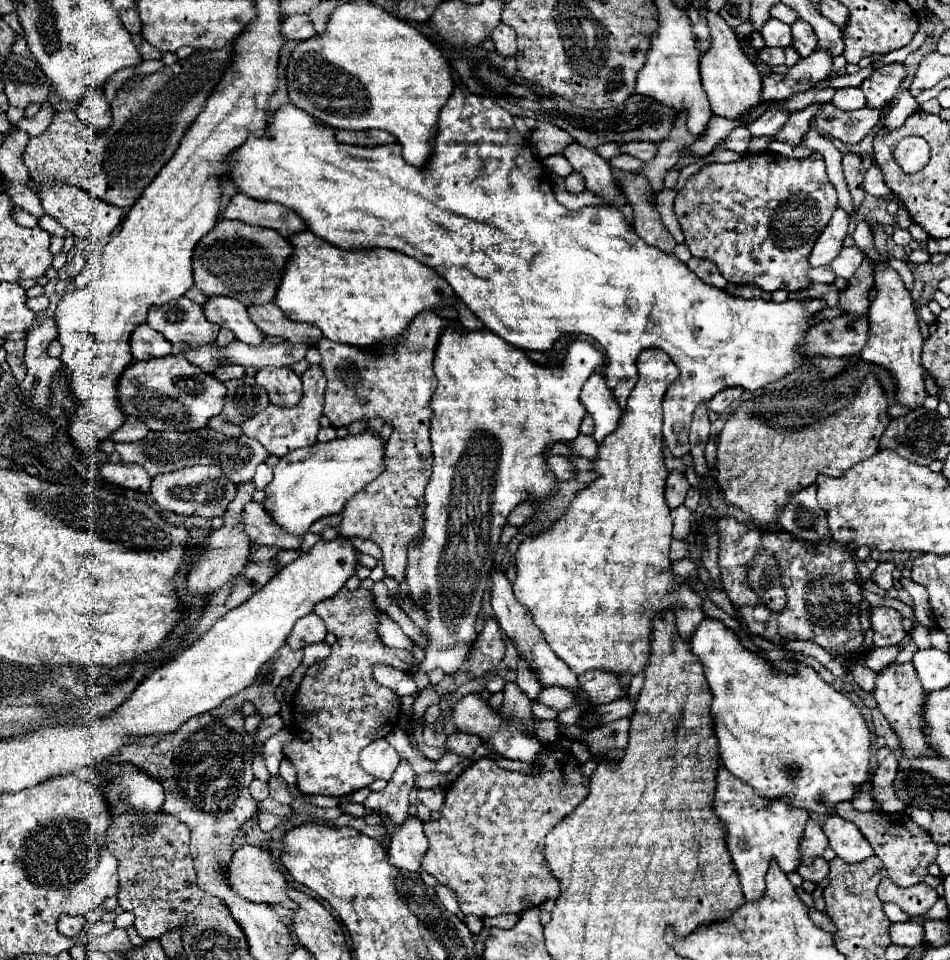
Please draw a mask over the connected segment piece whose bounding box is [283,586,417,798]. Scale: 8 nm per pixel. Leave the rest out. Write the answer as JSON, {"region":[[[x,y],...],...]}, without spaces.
{"region":[[[343,586],[335,596],[319,602],[313,612],[323,618],[327,630],[337,636],[337,642],[333,644],[331,654],[323,662],[307,668],[307,672],[299,684],[295,702],[293,702],[295,704],[293,706],[293,722],[297,726],[297,730],[307,730],[311,734],[311,740],[303,742],[299,736],[295,736],[295,740],[289,746],[285,746],[283,752],[293,762],[295,770],[297,770],[299,792],[339,798],[339,796],[347,796],[351,792],[357,792],[361,788],[371,786],[371,782],[375,778],[371,778],[371,774],[367,774],[359,766],[359,750],[377,738],[385,738],[399,724],[399,716],[401,716],[399,696],[393,690],[383,688],[381,684],[375,682],[373,666],[387,664],[387,666],[393,666],[403,672],[415,672],[417,666],[415,666],[411,651],[395,650],[391,646],[385,646],[381,642],[381,638],[377,636],[379,612],[383,612],[383,610],[377,606],[373,590],[365,590],[365,588],[347,590]]]}

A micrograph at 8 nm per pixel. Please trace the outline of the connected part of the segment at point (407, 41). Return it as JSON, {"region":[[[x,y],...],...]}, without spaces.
{"region":[[[343,2],[331,12],[331,16],[327,20],[327,30],[323,34],[307,38],[293,48],[293,52],[289,56],[289,64],[287,64],[287,88],[289,88],[289,100],[299,110],[303,110],[303,112],[311,114],[315,120],[319,120],[321,124],[337,128],[337,130],[373,130],[373,128],[387,130],[401,142],[403,158],[407,162],[411,162],[413,166],[423,166],[433,152],[433,134],[437,132],[435,130],[437,116],[439,116],[439,110],[443,108],[443,104],[447,102],[447,98],[453,90],[453,76],[451,76],[451,66],[447,62],[445,52],[441,48],[435,48],[435,44],[427,36],[423,36],[413,24],[399,20],[395,14],[387,12],[383,6],[377,6],[371,2]]]}

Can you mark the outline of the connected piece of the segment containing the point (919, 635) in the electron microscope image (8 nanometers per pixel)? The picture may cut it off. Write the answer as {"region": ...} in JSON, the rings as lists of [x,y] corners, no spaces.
{"region":[[[915,626],[915,630],[911,632],[911,638],[915,640],[915,644],[919,648],[929,648],[931,642],[929,642],[929,630],[925,626]]]}

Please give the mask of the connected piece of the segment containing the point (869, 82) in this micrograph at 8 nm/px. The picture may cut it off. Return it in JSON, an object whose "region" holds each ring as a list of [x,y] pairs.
{"region":[[[895,63],[877,70],[871,78],[865,78],[859,88],[867,98],[867,108],[883,108],[885,102],[891,102],[906,77],[904,65]]]}

